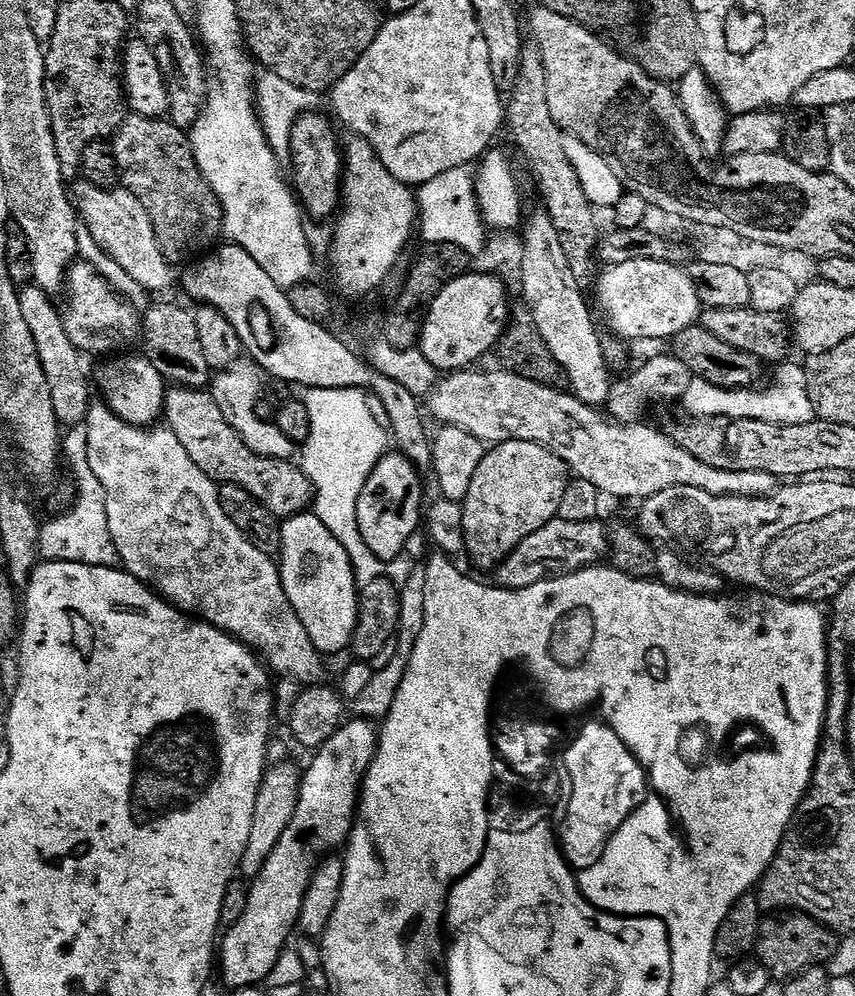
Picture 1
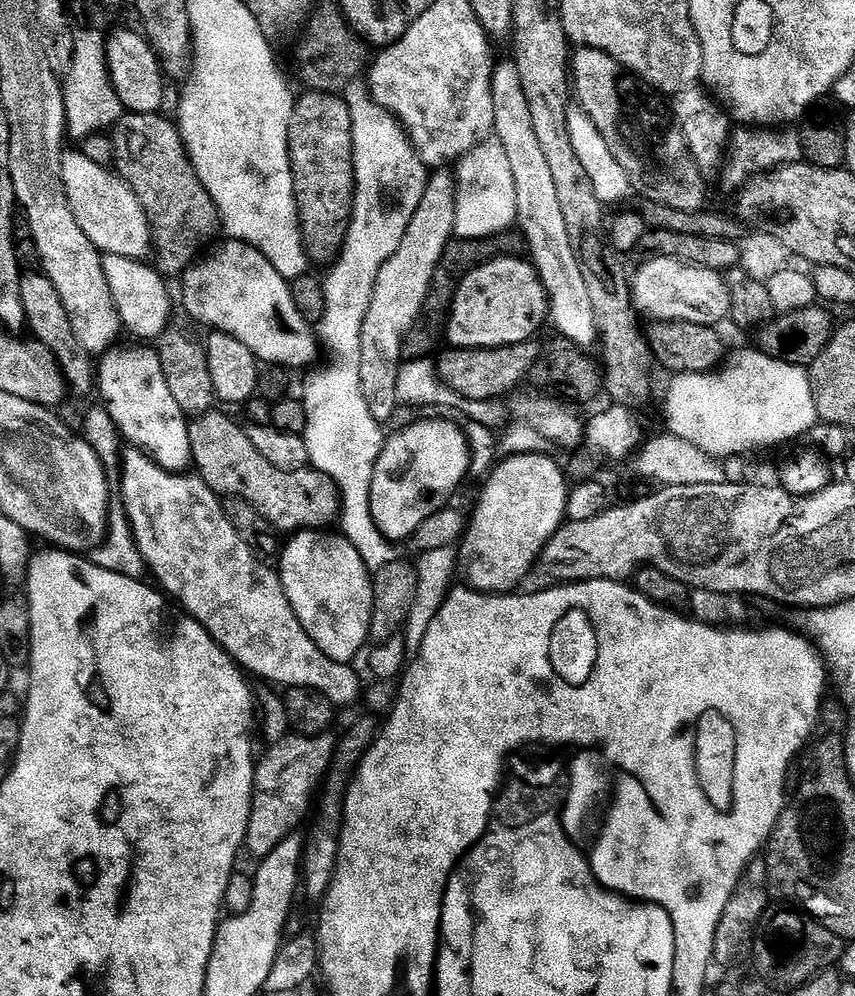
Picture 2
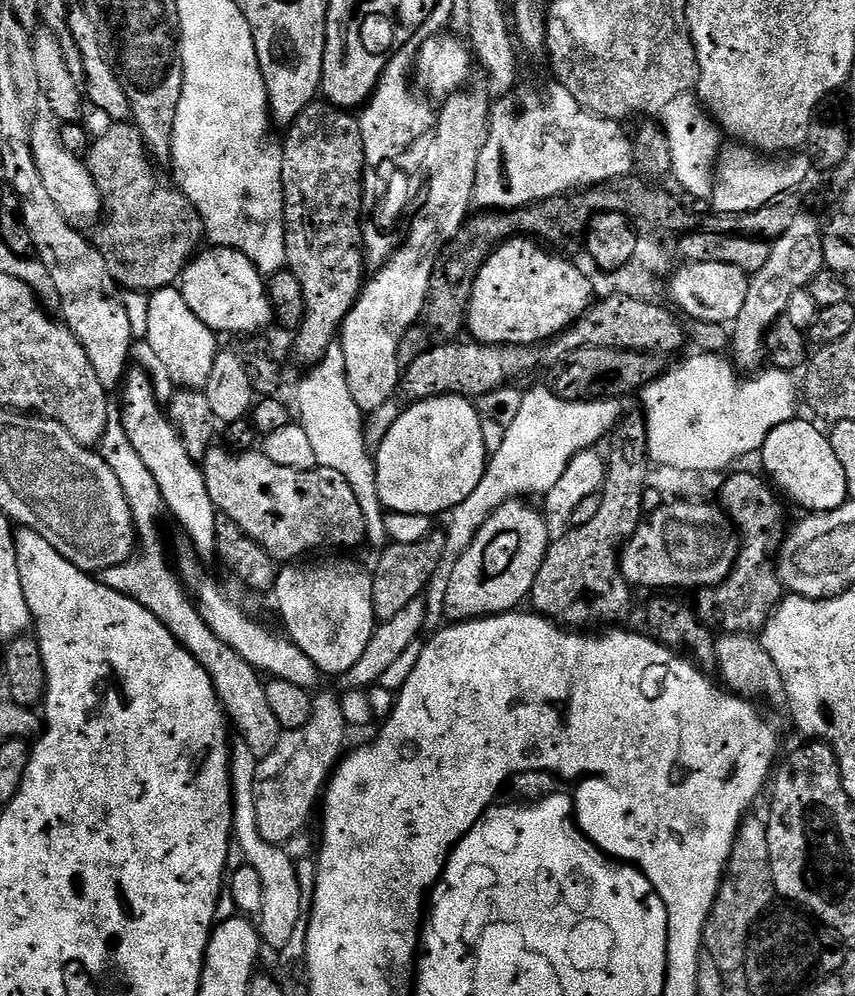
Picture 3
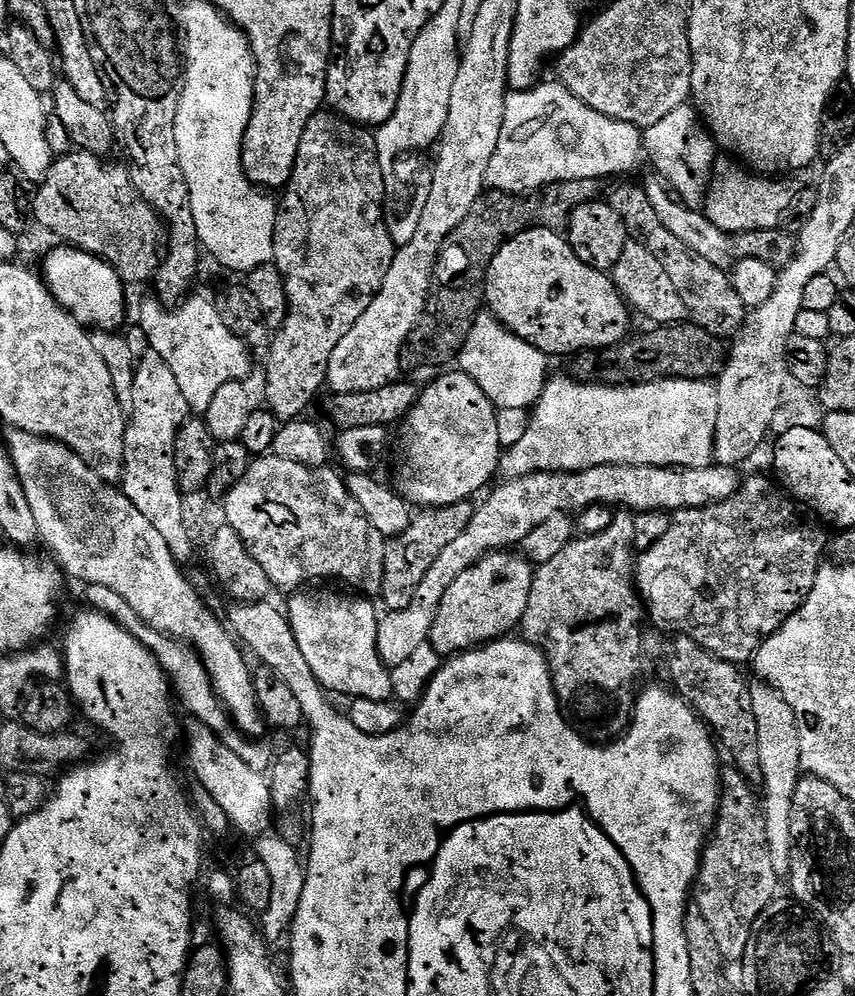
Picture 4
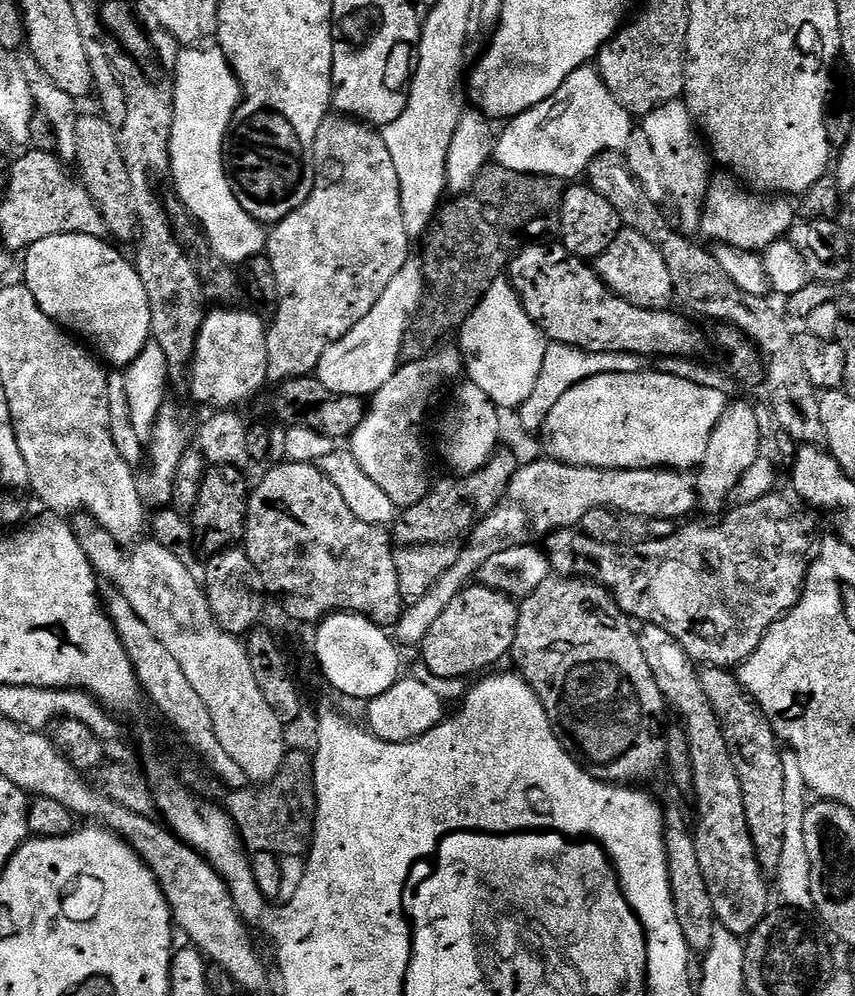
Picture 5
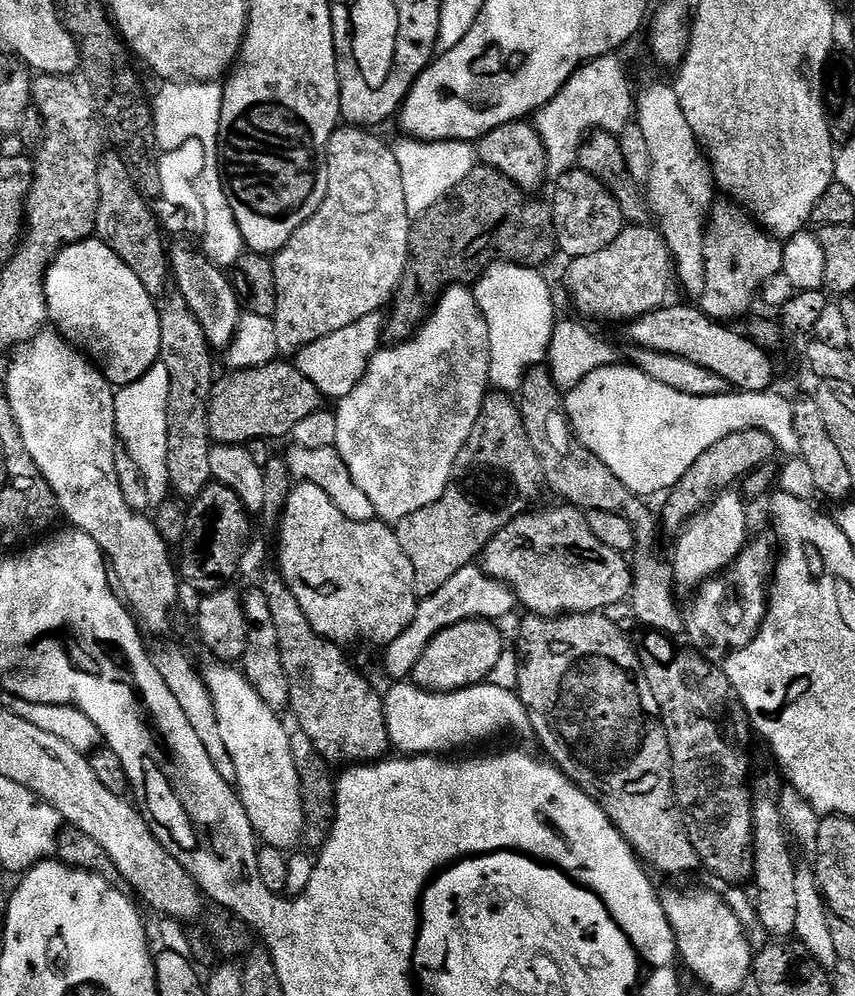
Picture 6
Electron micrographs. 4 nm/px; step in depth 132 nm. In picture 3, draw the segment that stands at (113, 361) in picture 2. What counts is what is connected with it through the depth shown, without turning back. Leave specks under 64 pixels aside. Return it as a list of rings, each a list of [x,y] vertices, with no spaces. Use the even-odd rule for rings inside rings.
[[[136,366],[125,375],[119,389],[120,409],[118,415],[120,425],[130,438],[130,446],[138,450],[138,458],[146,462],[146,470],[154,474],[154,482],[158,482],[158,490],[164,499],[164,507],[178,523],[184,527],[189,536],[191,547],[201,561],[207,562],[216,556],[216,517],[218,515],[214,502],[210,498],[210,490],[206,490],[204,469],[190,458],[183,446],[178,430],[168,420],[167,411],[154,394],[154,386],[143,368]]]

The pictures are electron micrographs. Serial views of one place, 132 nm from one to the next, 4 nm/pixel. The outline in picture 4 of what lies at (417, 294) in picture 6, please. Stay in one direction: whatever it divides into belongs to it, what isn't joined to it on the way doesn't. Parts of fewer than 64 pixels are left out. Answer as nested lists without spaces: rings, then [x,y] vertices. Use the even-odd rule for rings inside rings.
[[[574,178],[573,180],[563,180],[548,184],[544,188],[537,188],[535,192],[517,194],[515,192],[498,192],[495,190],[485,191],[484,195],[478,197],[474,206],[470,206],[470,214],[454,226],[454,230],[446,238],[442,250],[438,254],[436,264],[432,268],[433,286],[428,291],[428,302],[424,305],[424,312],[420,315],[420,320],[410,330],[401,348],[400,367],[405,373],[416,372],[419,368],[440,368],[451,365],[457,359],[466,342],[467,335],[470,334],[471,327],[474,326],[475,318],[485,307],[484,303],[484,279],[488,273],[490,262],[494,254],[508,240],[513,240],[518,234],[522,234],[527,228],[549,228],[558,233],[563,233],[568,227],[570,214],[578,210],[591,200],[601,199],[601,181],[594,178]]]

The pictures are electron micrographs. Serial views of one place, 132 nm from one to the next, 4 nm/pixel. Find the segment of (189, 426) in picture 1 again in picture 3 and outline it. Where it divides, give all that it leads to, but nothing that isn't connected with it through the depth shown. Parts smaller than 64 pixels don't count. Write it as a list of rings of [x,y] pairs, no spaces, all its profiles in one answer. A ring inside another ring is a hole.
[[[213,446],[202,461],[206,490],[210,490],[210,498],[214,502],[217,513],[231,518],[246,530],[266,554],[270,554],[277,562],[296,562],[307,552],[315,548],[324,548],[329,544],[332,548],[356,548],[365,543],[367,522],[363,518],[358,500],[354,498],[354,490],[350,490],[350,482],[338,474],[338,470],[319,466],[303,472],[290,470],[286,466],[278,466],[278,462],[270,462],[263,451],[251,450],[239,454],[230,454],[224,446]]]

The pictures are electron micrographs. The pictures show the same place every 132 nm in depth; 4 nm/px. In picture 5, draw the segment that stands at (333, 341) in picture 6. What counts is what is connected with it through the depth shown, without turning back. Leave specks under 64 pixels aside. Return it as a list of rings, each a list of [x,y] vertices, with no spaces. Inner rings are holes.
[[[409,258],[406,266],[398,270],[398,274],[386,286],[386,294],[374,302],[374,310],[350,330],[338,342],[334,342],[322,354],[322,362],[318,362],[314,373],[316,379],[326,386],[326,390],[334,390],[334,394],[350,394],[365,398],[376,394],[393,377],[399,368],[402,338],[412,324],[412,317],[420,309],[424,301],[424,266],[419,259]]]

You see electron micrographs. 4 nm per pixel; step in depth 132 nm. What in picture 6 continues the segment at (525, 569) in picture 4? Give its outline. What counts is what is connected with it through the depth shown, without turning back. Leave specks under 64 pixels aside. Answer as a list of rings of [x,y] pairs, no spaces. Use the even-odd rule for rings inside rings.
[[[467,620],[458,626],[442,630],[426,646],[425,653],[414,666],[410,680],[417,688],[425,688],[427,692],[457,692],[475,684],[483,684],[491,677],[494,666],[498,666],[498,658],[506,651],[504,636],[497,625],[490,620]]]

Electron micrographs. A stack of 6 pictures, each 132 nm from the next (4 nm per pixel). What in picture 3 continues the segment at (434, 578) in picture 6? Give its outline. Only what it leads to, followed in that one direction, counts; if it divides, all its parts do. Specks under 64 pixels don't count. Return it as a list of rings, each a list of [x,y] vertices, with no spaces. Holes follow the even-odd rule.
[[[434,530],[422,542],[410,542],[409,544],[389,543],[379,554],[380,561],[376,564],[376,570],[371,573],[373,582],[373,610],[377,621],[383,622],[394,618],[394,614],[399,614],[405,606],[410,606],[410,602],[421,599],[425,595],[426,589],[432,582],[432,576],[440,567],[440,560],[444,557],[444,532]]]

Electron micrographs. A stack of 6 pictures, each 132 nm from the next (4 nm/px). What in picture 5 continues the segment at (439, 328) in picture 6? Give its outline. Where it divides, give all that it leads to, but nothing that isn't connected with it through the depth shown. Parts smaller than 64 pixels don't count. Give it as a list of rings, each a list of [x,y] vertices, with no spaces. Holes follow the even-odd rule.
[[[456,346],[448,347],[441,347],[424,360],[400,364],[393,377],[371,397],[358,430],[354,430],[354,434],[350,437],[350,450],[354,458],[358,458],[358,466],[366,470],[366,475],[390,497],[390,502],[394,502],[400,510],[422,502],[422,498],[426,498],[426,494],[434,484],[432,468],[428,465],[428,448],[424,445],[424,419],[428,416],[428,407],[431,406],[436,391],[443,384],[450,383],[456,375],[461,375],[460,349]]]

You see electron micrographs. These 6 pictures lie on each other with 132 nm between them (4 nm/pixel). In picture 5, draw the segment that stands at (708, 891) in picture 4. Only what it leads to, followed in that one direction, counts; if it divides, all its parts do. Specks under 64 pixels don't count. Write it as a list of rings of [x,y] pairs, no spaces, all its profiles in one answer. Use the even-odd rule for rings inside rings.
[[[645,624],[638,632],[638,646],[642,646],[642,654],[650,665],[650,674],[654,674],[654,682],[658,682],[658,690],[662,690],[665,705],[680,715],[679,723],[688,738],[688,753],[692,763],[691,791],[696,792],[696,808],[700,811],[700,821],[694,824],[698,866],[702,866],[702,878],[706,878],[706,890],[710,890],[710,902],[714,902],[716,919],[721,927],[730,930],[735,936],[747,938],[770,911],[770,880],[760,868],[754,842],[750,838],[750,826],[746,822],[746,802],[742,802],[742,782],[738,782],[738,770],[734,770],[730,746],[726,746],[718,714],[714,714],[714,706],[710,706],[710,698],[706,698],[706,690],[702,690],[698,665],[689,658],[686,650],[682,650],[678,638],[666,634],[662,626]]]

